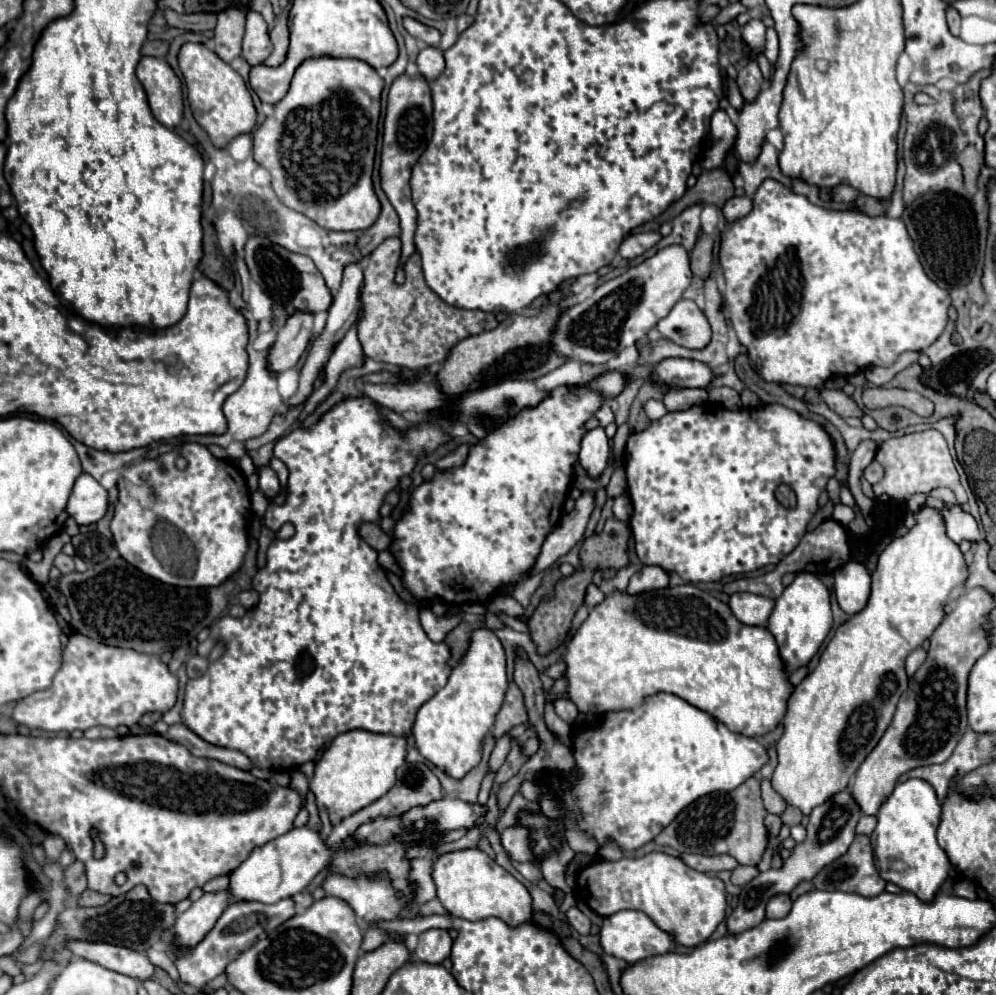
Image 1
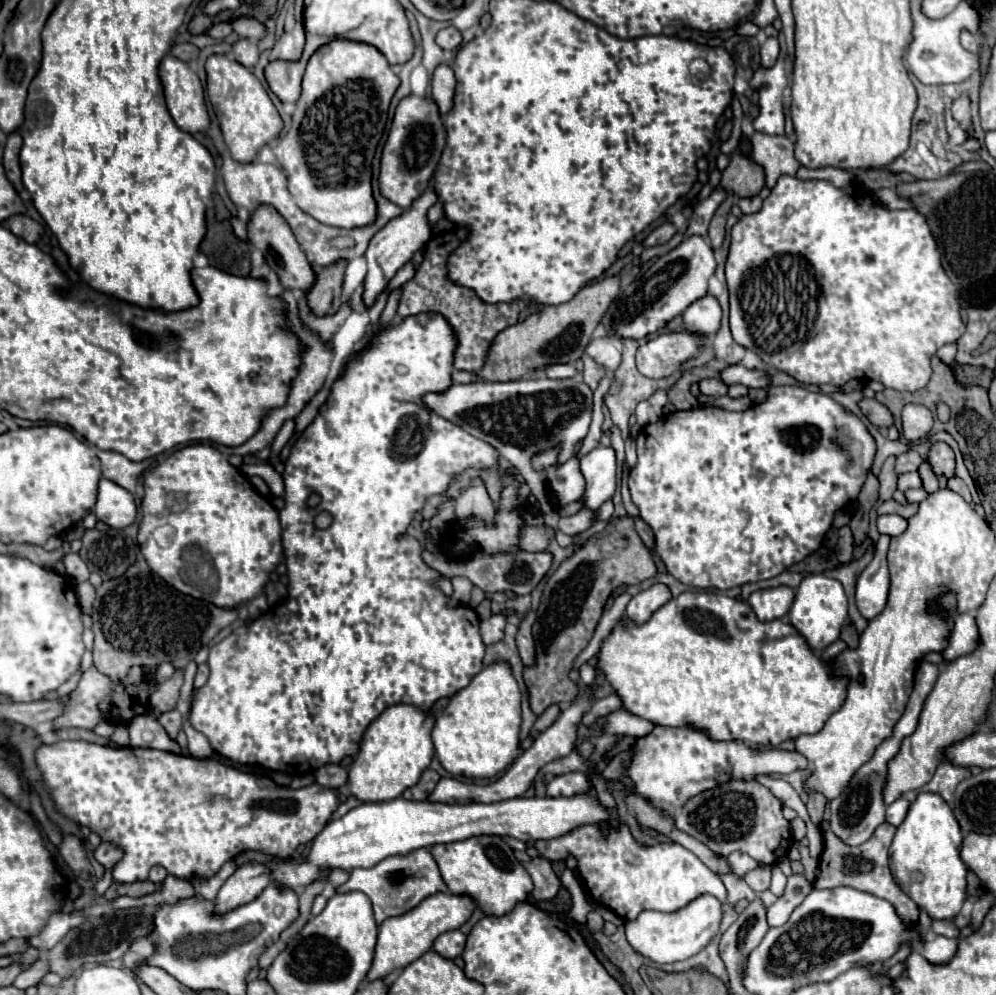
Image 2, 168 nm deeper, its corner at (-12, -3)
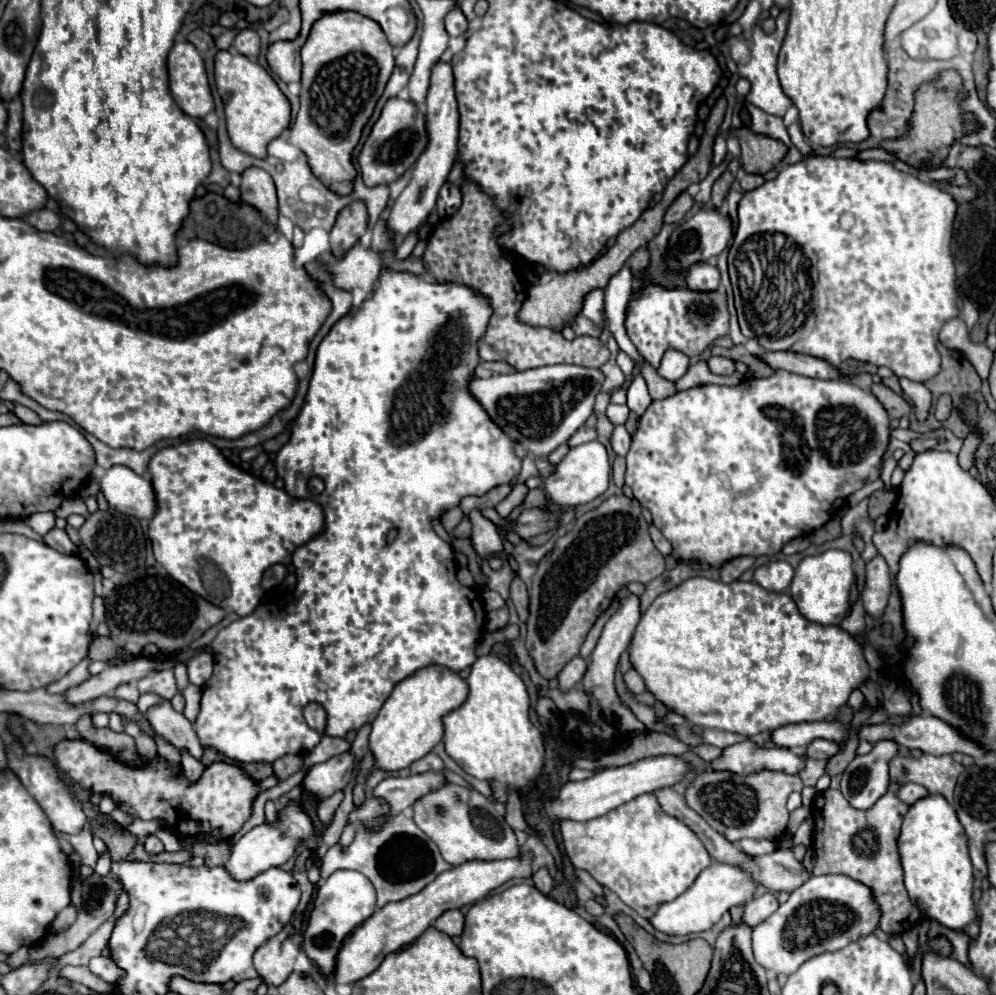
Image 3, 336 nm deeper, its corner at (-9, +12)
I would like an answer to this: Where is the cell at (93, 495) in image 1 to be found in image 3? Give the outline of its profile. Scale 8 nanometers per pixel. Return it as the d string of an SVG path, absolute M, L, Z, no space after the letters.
M113 466L99 480L99 488L109 502L109 508L135 516L151 518L155 512L155 492L149 480L129 472L125 466Z

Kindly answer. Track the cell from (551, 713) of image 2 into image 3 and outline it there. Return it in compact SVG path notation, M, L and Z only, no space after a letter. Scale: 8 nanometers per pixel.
M575 656L561 672L559 672L559 690L561 692L569 692L571 688L575 688L575 684L581 682L583 674L585 674L585 668L587 668L587 660L583 660L581 656Z

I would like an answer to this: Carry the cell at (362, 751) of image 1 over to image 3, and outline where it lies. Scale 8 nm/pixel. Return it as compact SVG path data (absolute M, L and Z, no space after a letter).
M441 666L421 668L413 676L401 680L381 706L377 718L371 722L369 752L373 754L373 766L377 770L395 772L409 768L415 760L429 754L433 746L443 738L441 718L459 708L465 702L465 696L465 680L461 680L459 674Z

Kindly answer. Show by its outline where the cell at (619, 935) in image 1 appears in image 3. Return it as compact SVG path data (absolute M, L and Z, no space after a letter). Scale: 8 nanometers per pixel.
M713 862L709 868L705 868L697 876L697 880L681 896L677 896L671 902L659 904L659 908L649 918L649 922L655 930L669 934L669 936L699 934L703 930L709 930L715 922L719 922L723 912L747 902L753 896L753 890L755 890L755 882L749 878L749 874L741 872L735 866Z

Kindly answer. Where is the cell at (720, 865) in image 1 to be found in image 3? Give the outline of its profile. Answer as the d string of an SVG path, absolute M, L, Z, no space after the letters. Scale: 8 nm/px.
M743 838L739 842L739 848L751 856L759 856L759 854L769 854L775 850L775 842L771 840L749 840L749 838Z

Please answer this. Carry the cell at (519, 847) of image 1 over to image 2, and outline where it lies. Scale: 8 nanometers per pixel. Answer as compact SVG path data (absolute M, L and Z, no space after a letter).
M618 821L618 825L608 823L606 827L584 825L564 837L536 841L534 845L550 861L572 855L578 861L578 873L592 897L626 921L636 919L646 909L664 913L678 911L694 897L704 893L726 901L726 889L720 877L710 871L692 851L678 843L656 843L652 847L642 845L632 837L630 827L624 821Z

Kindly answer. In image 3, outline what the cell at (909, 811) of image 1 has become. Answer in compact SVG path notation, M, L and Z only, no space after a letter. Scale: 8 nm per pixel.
M927 794L911 804L903 818L897 846L905 888L913 904L917 904L927 918L937 920L947 928L965 928L975 918L975 904L971 898L973 866L967 852L965 830L951 804L941 794Z

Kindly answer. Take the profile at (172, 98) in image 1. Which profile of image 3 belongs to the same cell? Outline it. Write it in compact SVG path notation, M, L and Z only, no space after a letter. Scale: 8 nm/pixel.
M185 40L175 42L169 52L169 90L177 106L191 118L203 118L213 110L213 96L207 82L203 58Z

